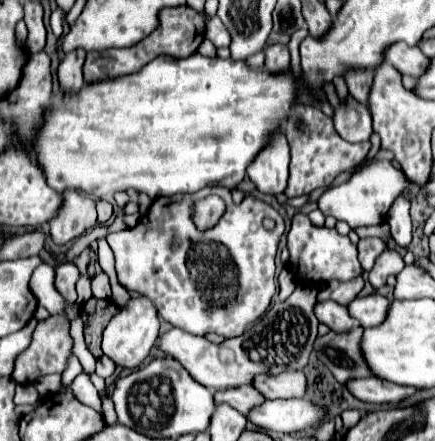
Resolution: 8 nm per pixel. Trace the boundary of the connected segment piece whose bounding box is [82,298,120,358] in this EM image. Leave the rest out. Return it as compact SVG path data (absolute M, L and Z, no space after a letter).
M90 298L86 304L82 304L82 320L84 320L84 338L88 350L94 354L94 358L100 358L104 352L100 350L102 332L106 324L112 320L112 316L120 312L120 308L114 302Z

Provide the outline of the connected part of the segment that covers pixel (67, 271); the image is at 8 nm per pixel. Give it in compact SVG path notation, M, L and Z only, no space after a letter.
M66 264L66 266L58 266L56 268L56 280L54 280L54 286L56 290L64 296L64 300L68 304L74 304L76 302L76 290L74 290L74 284L78 280L80 272L74 264Z

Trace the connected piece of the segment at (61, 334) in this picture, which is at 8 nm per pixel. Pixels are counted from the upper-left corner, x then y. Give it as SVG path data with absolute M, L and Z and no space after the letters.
M52 314L50 318L38 322L30 346L16 358L16 368L12 372L12 378L18 384L32 384L36 382L36 378L42 378L46 374L54 374L54 372L62 374L68 366L72 348L74 348L74 340L70 336L70 320L66 320L62 314Z

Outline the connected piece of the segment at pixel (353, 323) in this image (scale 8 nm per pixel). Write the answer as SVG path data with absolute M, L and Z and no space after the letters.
M328 300L322 304L316 304L314 314L322 324L326 324L330 330L334 330L338 334L350 332L352 328L358 326L358 320L354 320L354 316L348 312L346 306L340 306L340 304L334 304Z

